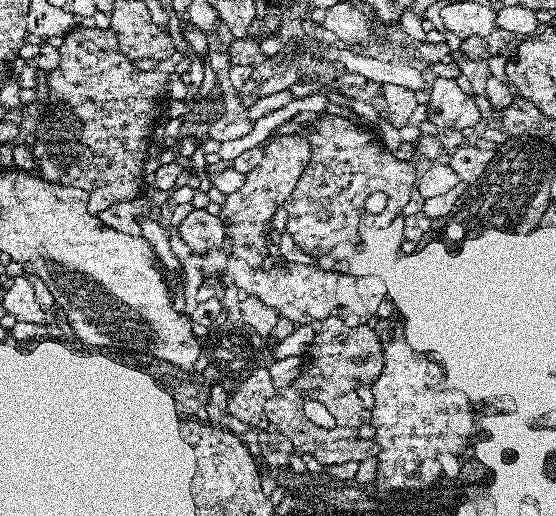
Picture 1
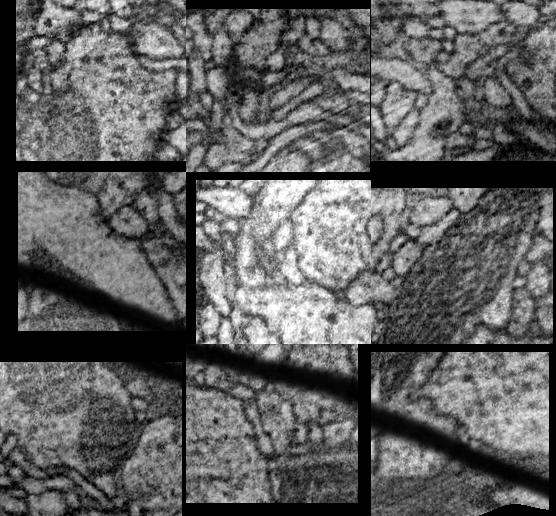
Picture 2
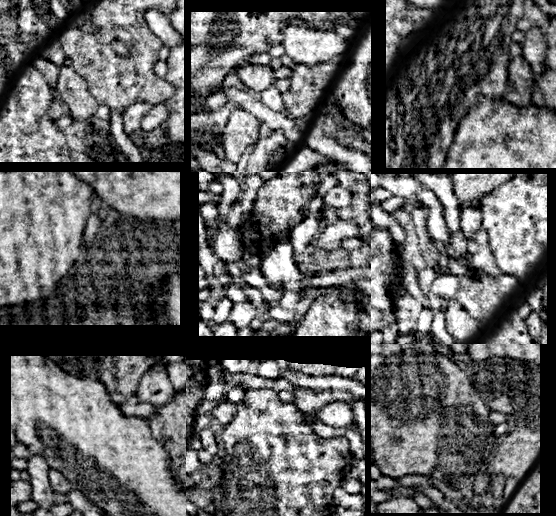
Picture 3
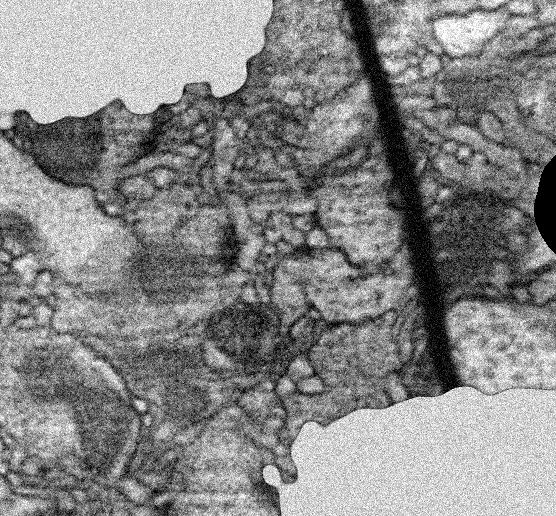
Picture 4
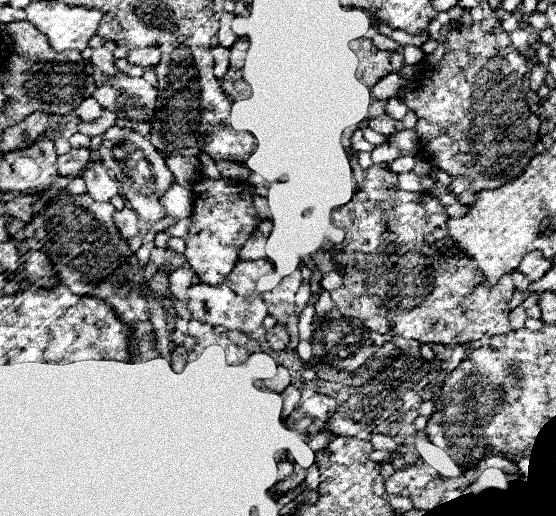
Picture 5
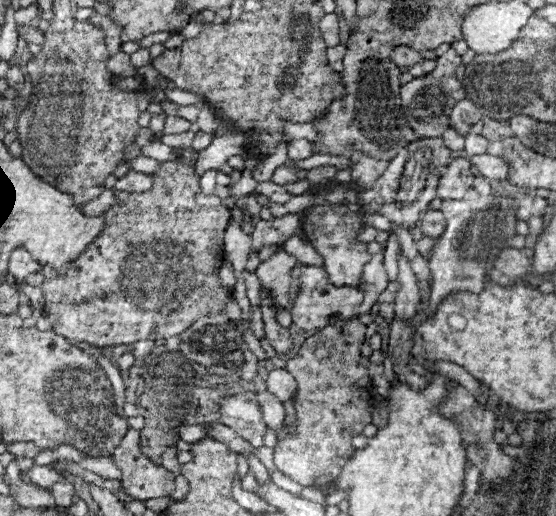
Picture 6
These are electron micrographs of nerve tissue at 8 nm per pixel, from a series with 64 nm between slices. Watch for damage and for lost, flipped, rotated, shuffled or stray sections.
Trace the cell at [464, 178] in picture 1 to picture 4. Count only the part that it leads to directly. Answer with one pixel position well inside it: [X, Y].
[480, 175]

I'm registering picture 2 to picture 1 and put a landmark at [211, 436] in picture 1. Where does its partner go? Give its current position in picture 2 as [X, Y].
[208, 400]

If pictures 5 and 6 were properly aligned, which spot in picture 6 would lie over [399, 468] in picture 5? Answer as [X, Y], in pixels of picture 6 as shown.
[156, 468]

